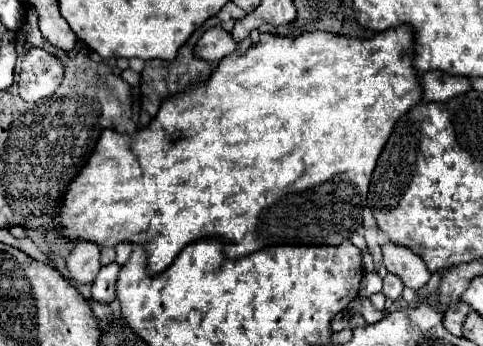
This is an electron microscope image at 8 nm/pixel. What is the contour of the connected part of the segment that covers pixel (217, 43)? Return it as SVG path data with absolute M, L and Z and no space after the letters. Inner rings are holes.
M214 27L214 29L208 29L200 37L194 53L196 53L196 57L200 57L200 59L216 65L224 55L230 55L234 51L246 53L250 45L252 45L250 37L246 37L244 41L234 41L234 37L228 31L220 29L220 27Z

